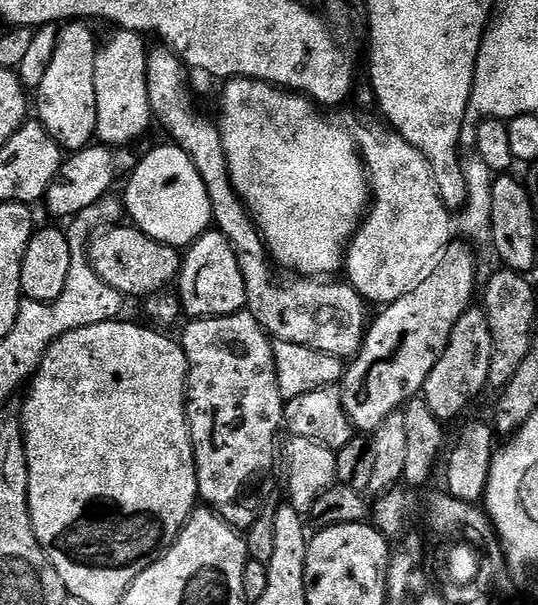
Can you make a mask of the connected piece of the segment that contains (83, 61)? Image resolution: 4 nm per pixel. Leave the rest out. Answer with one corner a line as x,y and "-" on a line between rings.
67,21
58,27
56,51
52,53
52,61
48,70
44,72
44,81
36,88
38,95
37,122
48,129
51,137
62,147
63,152
73,153
82,151
95,142
98,130
96,129
96,69
94,62
98,56
99,40
94,40
94,31
89,22

